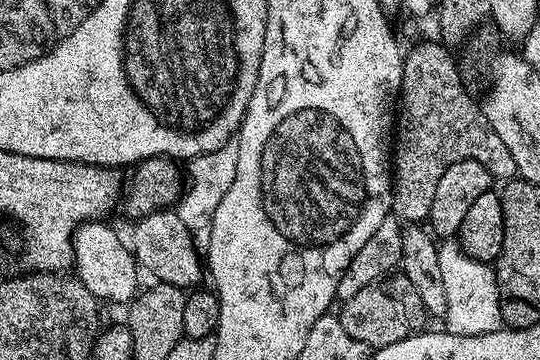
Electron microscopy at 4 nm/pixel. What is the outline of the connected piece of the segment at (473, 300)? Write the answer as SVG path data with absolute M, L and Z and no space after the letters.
M457 242L443 243L440 255L444 290L447 291L447 310L451 317L458 316L452 324L453 332L461 336L483 336L503 327L500 294L493 267L480 262Z

